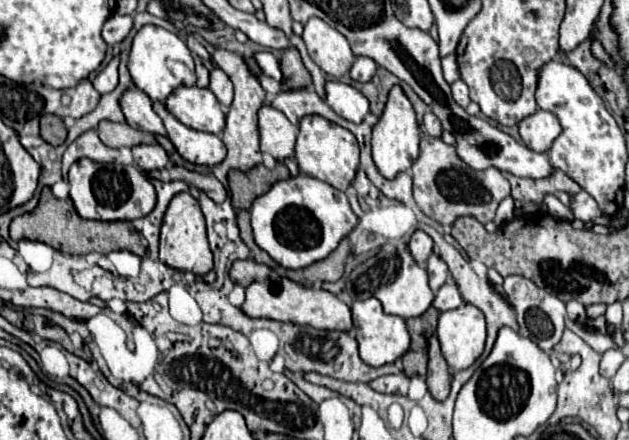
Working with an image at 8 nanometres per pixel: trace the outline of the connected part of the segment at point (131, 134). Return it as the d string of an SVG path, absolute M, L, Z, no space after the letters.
M100 121L100 125L96 127L96 133L104 145L114 147L114 149L136 147L142 143L154 143L156 141L152 133L144 133L144 131L130 127L128 123L114 123L114 121Z

